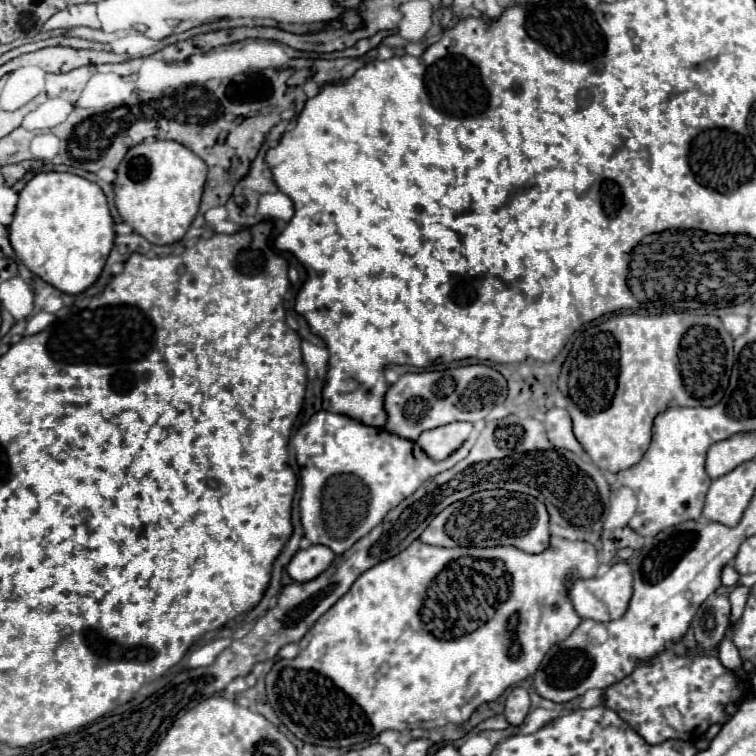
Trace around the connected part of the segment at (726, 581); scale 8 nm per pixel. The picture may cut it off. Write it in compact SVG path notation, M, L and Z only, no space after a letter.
M732 565L724 567L724 571L722 571L722 585L734 587L734 585L738 585L738 583L740 583L740 573L738 573Z

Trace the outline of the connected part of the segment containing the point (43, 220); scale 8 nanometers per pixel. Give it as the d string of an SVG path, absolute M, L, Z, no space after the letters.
M54 171L38 173L26 183L8 231L20 261L34 275L68 295L84 293L98 281L116 237L104 191L84 177Z

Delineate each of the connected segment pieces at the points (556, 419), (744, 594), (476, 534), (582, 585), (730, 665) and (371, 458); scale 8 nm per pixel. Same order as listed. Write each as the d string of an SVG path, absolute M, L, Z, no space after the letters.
M556 407L550 409L546 413L544 425L548 431L548 439L550 439L550 443L554 443L554 447L562 447L562 449L568 449L578 455L584 453L572 433L572 421L570 421L570 415L566 409L556 409Z
M738 585L732 593L730 593L730 603L732 603L732 615L734 615L734 619L732 619L732 623L736 621L736 619L740 619L742 617L742 611L744 611L744 607L746 607L746 599L748 599L748 587L744 587L744 585Z
M504 489L478 491L446 507L420 535L422 543L438 547L496 547L512 545L526 553L542 553L550 547L550 515L546 505L532 495Z
M620 561L616 565L610 567L610 571L602 577L594 577L594 579L576 579L570 587L570 599L574 603L574 609L576 613L582 617L582 619L594 619L594 621L614 621L614 619L620 619L626 609L628 609L628 603L632 599L632 583L634 583L634 575L630 571L630 567Z
M728 637L722 641L722 647L718 647L718 657L720 657L720 661L722 661L722 665L726 669L732 669L734 671L734 669L740 669L742 667L738 649L734 647L734 643Z
M330 411L314 413L294 435L302 479L300 517L306 537L314 545L330 547L336 555L346 553L424 481L452 469L458 461L468 457L472 445L474 437L448 459L436 463L414 441L378 431L376 427L366 427L346 415L334 415Z

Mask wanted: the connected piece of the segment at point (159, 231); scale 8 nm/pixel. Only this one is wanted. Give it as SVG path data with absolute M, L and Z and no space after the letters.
M178 141L140 143L126 153L116 173L116 209L124 223L154 245L172 245L186 235L200 209L208 173L208 165L194 151Z

